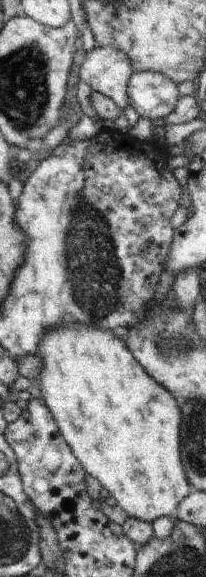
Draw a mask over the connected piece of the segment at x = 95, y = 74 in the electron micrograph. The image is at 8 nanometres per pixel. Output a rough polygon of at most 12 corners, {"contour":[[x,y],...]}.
{"contour":[[113,45],[85,52],[77,77],[122,111],[132,72]]}

